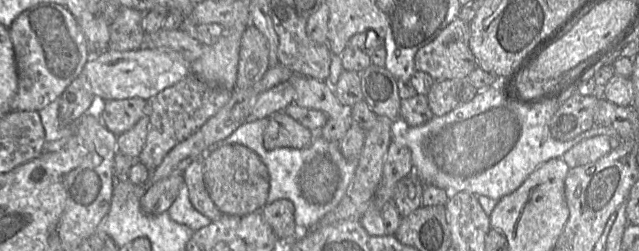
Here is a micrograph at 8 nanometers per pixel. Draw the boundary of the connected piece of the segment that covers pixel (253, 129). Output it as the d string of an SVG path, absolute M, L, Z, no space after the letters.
M269 117L245 121L211 150L226 144L241 144L254 151L267 166L269 172L270 187L266 203L271 204L279 199L291 201L294 205L295 224L300 229L300 233L307 233L327 213L335 209L347 194L358 160L351 161L344 158L338 142L327 141L319 131L311 131L312 142L305 148L280 147L266 150L263 145L263 137L268 123Z

